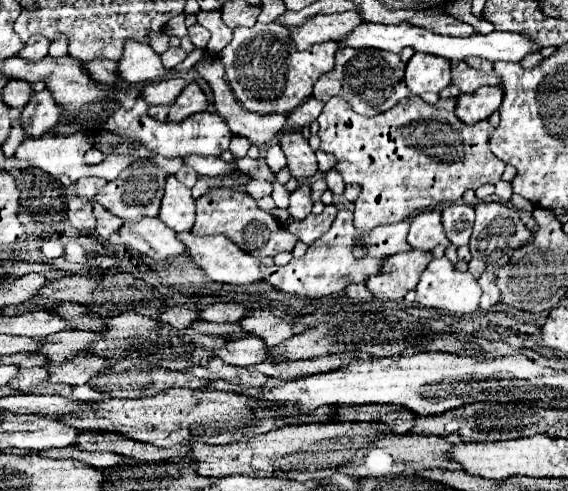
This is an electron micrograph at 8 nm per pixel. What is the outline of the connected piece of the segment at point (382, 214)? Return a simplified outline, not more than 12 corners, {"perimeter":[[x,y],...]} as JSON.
{"perimeter":[[332,96],[338,158],[358,236],[502,178],[490,124],[456,98],[376,116]]}

